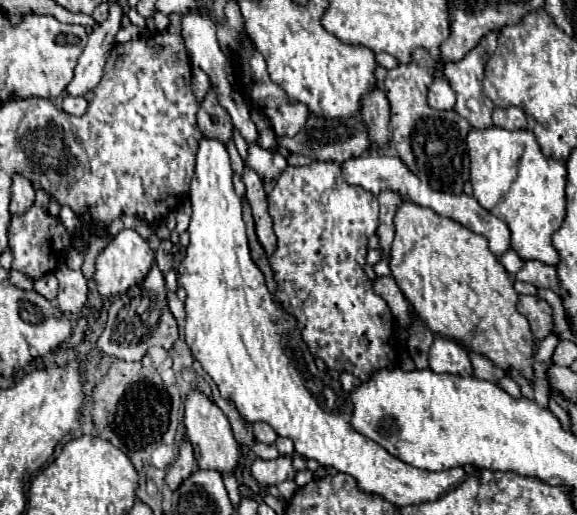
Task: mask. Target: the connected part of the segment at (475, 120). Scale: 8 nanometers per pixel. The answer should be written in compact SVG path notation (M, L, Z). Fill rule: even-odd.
M497 29L489 31L477 45L475 49L471 49L461 61L457 63L445 63L443 67L443 79L453 87L453 91L457 93L457 103L455 103L455 111L465 117L473 129L489 129L493 125L491 115L495 105L481 93L481 81L483 81L483 65L485 61L493 55L495 47L497 47Z

